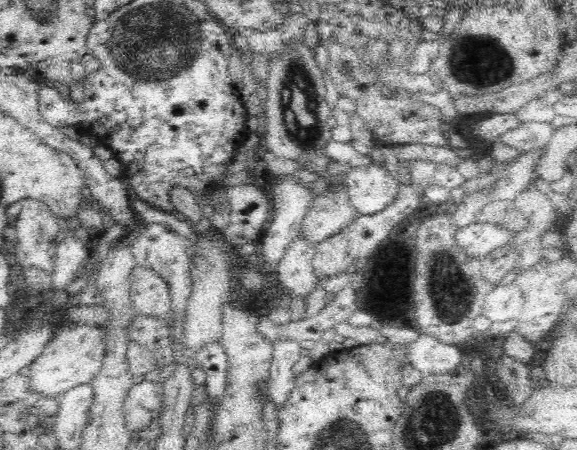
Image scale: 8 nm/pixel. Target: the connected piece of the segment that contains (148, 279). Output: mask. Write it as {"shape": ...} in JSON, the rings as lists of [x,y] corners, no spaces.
{"shape":[[[137,266],[129,277],[130,302],[136,315],[166,318],[172,310],[170,288],[166,281],[150,269]]]}

